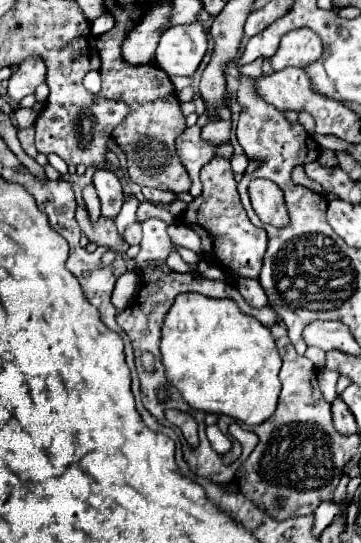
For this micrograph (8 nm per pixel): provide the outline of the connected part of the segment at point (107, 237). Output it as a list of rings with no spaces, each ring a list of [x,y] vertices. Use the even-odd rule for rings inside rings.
[[[77,208],[77,222],[83,230],[83,234],[89,238],[89,242],[97,244],[97,246],[107,246],[111,250],[117,250],[117,252],[123,252],[127,250],[127,242],[117,234],[117,228],[115,228],[115,222],[113,220],[107,220],[107,218],[99,218],[95,224],[89,220],[87,212]]]

